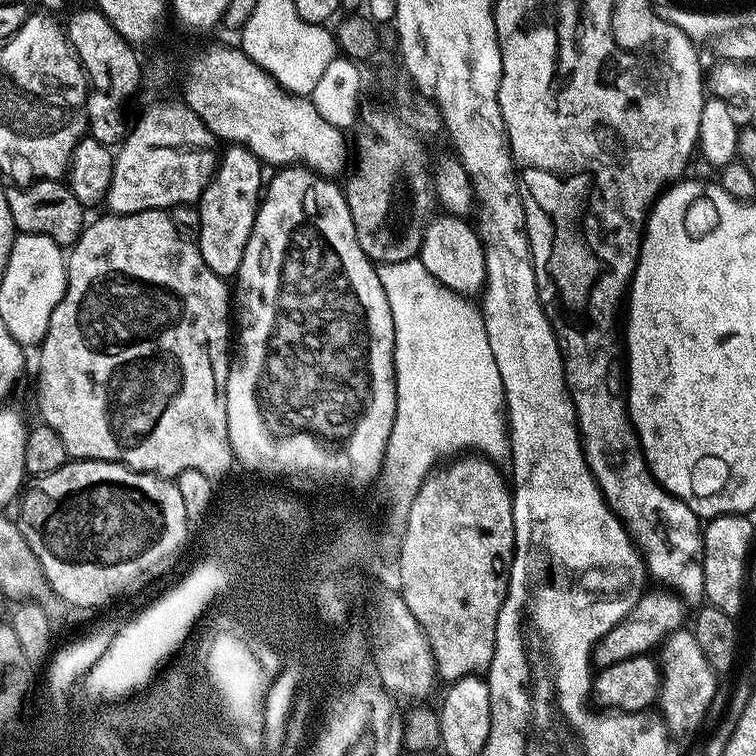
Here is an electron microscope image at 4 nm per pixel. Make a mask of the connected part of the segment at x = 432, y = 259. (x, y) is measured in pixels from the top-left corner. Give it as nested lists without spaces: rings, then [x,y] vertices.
[[[440,214],[437,220],[429,219],[424,225],[424,242],[420,245],[418,259],[442,286],[461,294],[479,293],[486,278],[484,245],[480,242],[479,231],[468,225],[467,219],[451,214]]]

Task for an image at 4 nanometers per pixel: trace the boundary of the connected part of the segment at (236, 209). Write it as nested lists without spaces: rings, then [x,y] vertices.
[[[228,146],[225,149],[219,157],[211,182],[198,201],[198,247],[202,262],[206,262],[206,266],[210,266],[214,274],[232,278],[242,266],[242,254],[246,250],[246,242],[250,242],[250,234],[256,221],[256,209],[262,203],[262,185],[266,175],[264,176],[262,162],[250,149],[239,146]]]

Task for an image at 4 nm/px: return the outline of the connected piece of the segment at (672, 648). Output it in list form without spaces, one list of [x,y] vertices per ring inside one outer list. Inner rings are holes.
[[[691,630],[673,632],[665,639],[659,652],[659,715],[668,725],[669,733],[692,732],[704,719],[709,719],[711,699],[718,685],[717,673],[713,672],[710,662],[706,662],[706,654],[702,654],[702,646],[698,646],[696,635]]]

